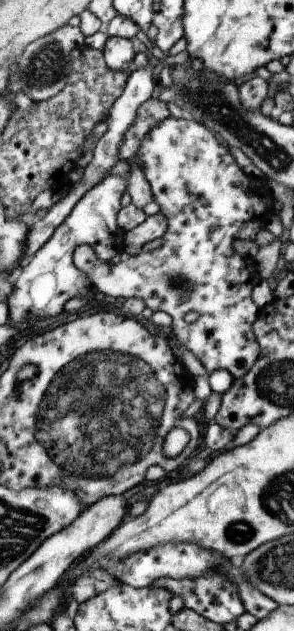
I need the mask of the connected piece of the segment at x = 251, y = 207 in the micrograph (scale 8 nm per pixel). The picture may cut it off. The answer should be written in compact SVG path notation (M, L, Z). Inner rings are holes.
M170 115L166 120L158 122L158 124L142 138L137 156L141 160L140 168L142 168L142 172L144 172L144 176L151 186L153 201L158 203L158 206L160 206L159 212L162 212L162 214L166 216L166 220L168 220L168 230L166 230L166 234L162 237L162 246L150 252L140 251L140 254L136 254L136 256L130 256L125 250L122 250L121 253L116 254L110 262L102 262L100 258L96 258L96 252L92 250L91 246L88 246L88 244L80 244L80 246L74 250L72 265L78 267L78 270L82 270L82 274L88 274L90 282L92 282L96 290L99 290L102 294L112 296L112 298L118 298L120 296L120 298L124 298L124 300L127 298L140 298L140 300L144 300L146 307L150 308L150 310L164 310L164 312L170 314L173 320L171 325L173 339L176 339L176 342L179 342L184 349L190 350L190 352L200 360L207 372L212 373L216 370L228 370L234 379L242 378L247 372L250 372L250 369L254 366L260 354L259 344L252 330L252 325L259 311L259 307L252 299L252 290L254 286L260 284L262 278L256 269L252 257L240 256L240 254L234 252L234 242L236 242L236 240L254 240L256 234L264 229L265 226L268 226L272 218L276 218L276 208L274 208L275 199L272 196L272 192L261 179L246 175L241 170L241 167L239 167L236 160L234 160L234 156L232 156L230 150L216 138L216 135L212 131L209 131L203 124L191 120L188 116L180 119ZM189 312L196 312L196 314L198 314L198 318L196 318L194 322L187 321Z

